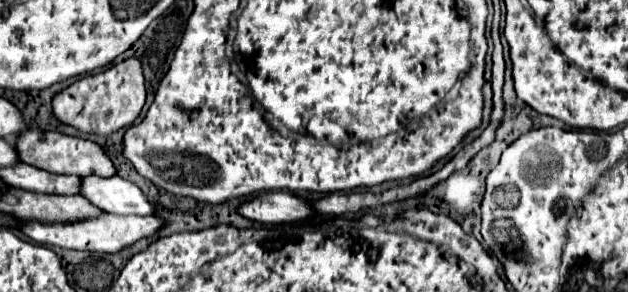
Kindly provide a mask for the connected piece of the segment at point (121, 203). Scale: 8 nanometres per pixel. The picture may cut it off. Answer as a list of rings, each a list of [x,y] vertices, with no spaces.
[[[87,176],[83,178],[81,196],[85,196],[89,202],[111,214],[155,214],[153,204],[145,198],[141,188],[137,188],[133,182],[121,176]]]

